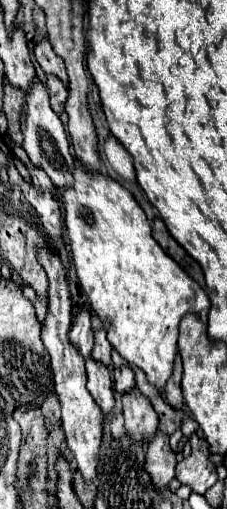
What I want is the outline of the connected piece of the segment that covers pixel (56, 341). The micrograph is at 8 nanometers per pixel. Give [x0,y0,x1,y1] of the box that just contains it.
[39,249,103,481]

